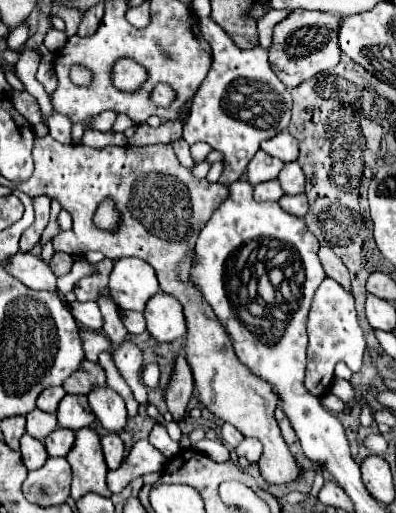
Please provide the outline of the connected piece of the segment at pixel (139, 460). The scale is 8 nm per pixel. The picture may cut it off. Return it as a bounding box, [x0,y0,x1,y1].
[108,439,168,493]

